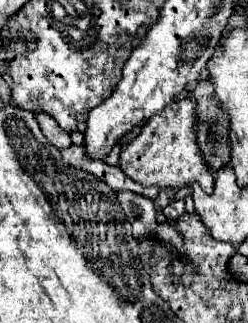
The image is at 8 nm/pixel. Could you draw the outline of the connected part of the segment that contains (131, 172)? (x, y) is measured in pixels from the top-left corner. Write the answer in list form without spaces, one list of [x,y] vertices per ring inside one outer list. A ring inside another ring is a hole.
[[[188,98],[180,102],[170,102],[162,114],[154,114],[150,122],[142,128],[142,134],[122,148],[120,168],[126,176],[142,186],[160,186],[160,188],[186,188],[200,184],[206,194],[214,190],[214,178],[206,168],[194,134],[194,102]]]

